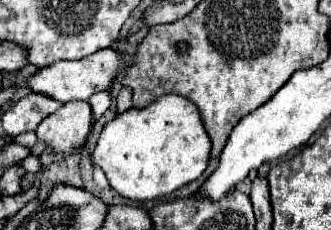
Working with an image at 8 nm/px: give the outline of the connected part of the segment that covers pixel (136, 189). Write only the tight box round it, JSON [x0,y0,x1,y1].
[92,93,212,199]

